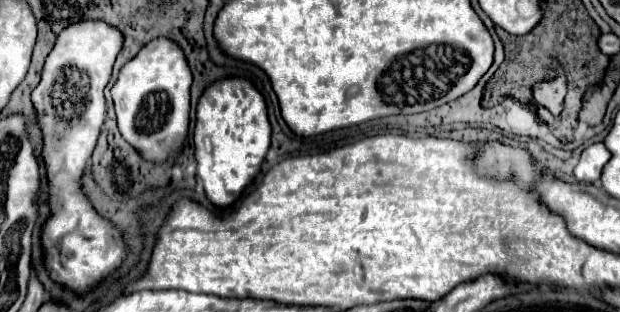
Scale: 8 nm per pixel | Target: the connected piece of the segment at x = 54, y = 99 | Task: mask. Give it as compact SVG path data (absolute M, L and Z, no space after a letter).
M81 21L69 25L67 29L63 29L55 49L49 53L45 61L41 83L31 93L31 101L37 113L37 125L41 127L43 133L43 161L49 181L49 219L41 227L43 261L51 281L59 283L67 291L75 291L77 295L93 291L97 285L101 285L103 279L119 271L129 253L129 245L121 229L97 213L91 199L85 195L81 183L83 175L87 173L87 163L97 147L101 125L105 121L103 89L111 79L111 65L115 63L121 45L123 45L121 31L103 21Z

